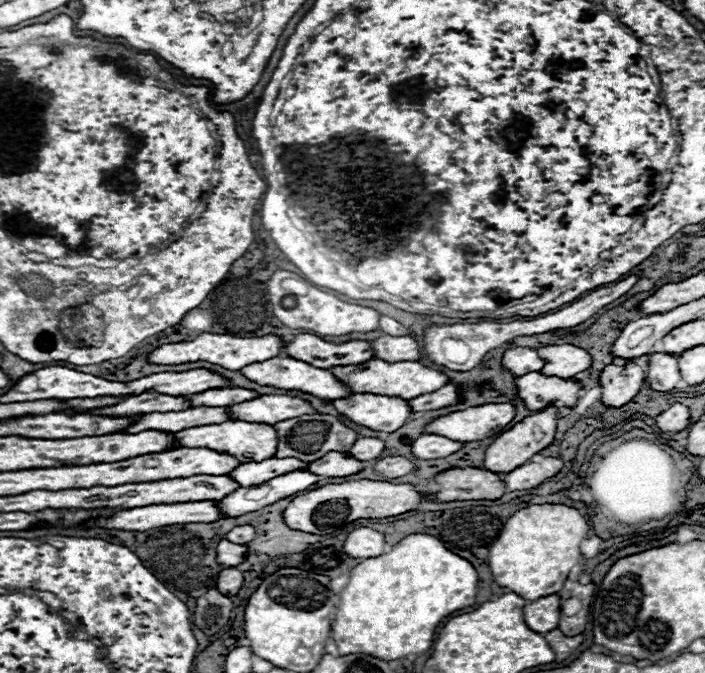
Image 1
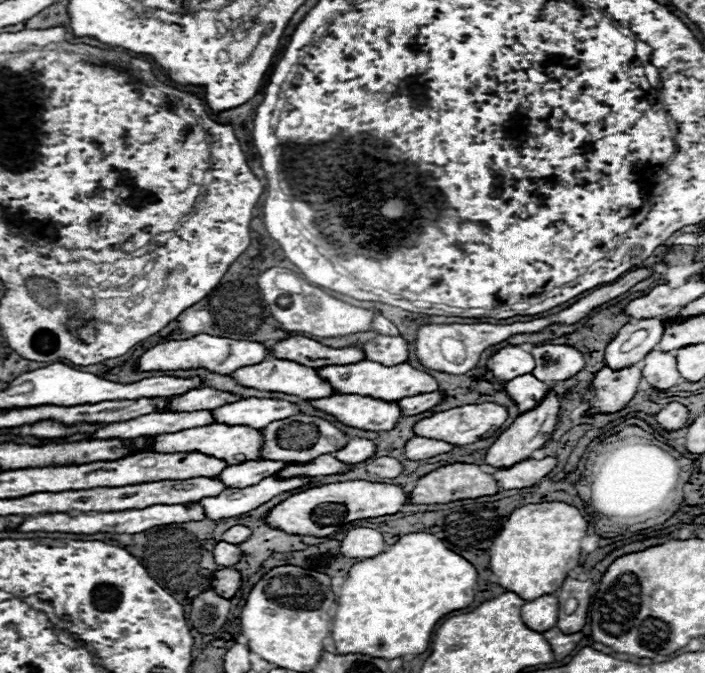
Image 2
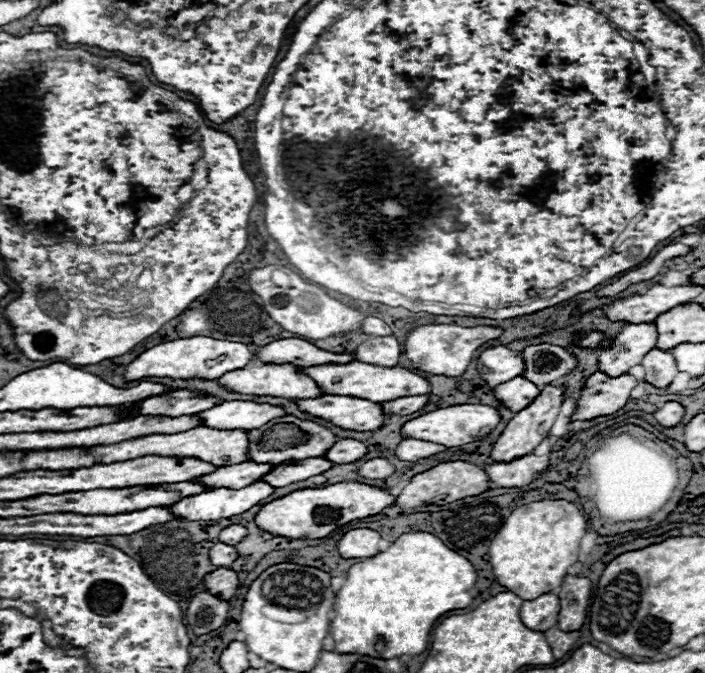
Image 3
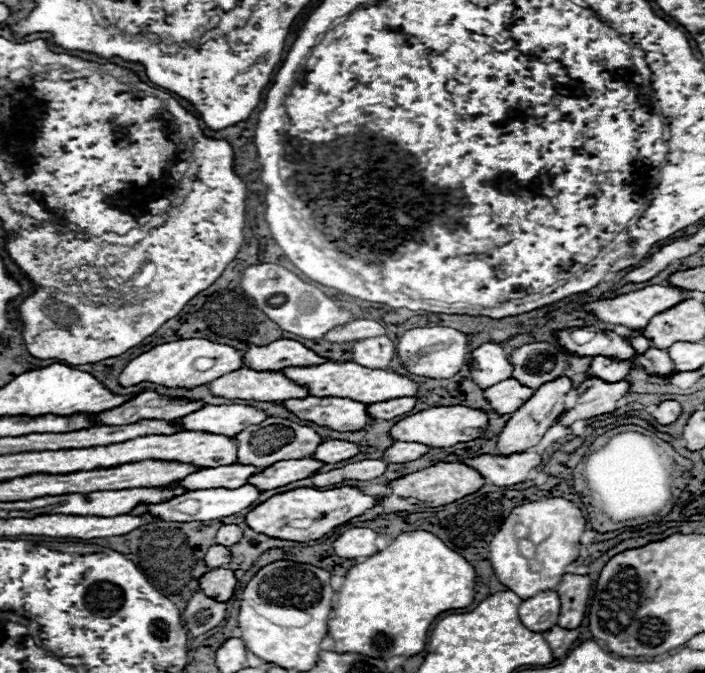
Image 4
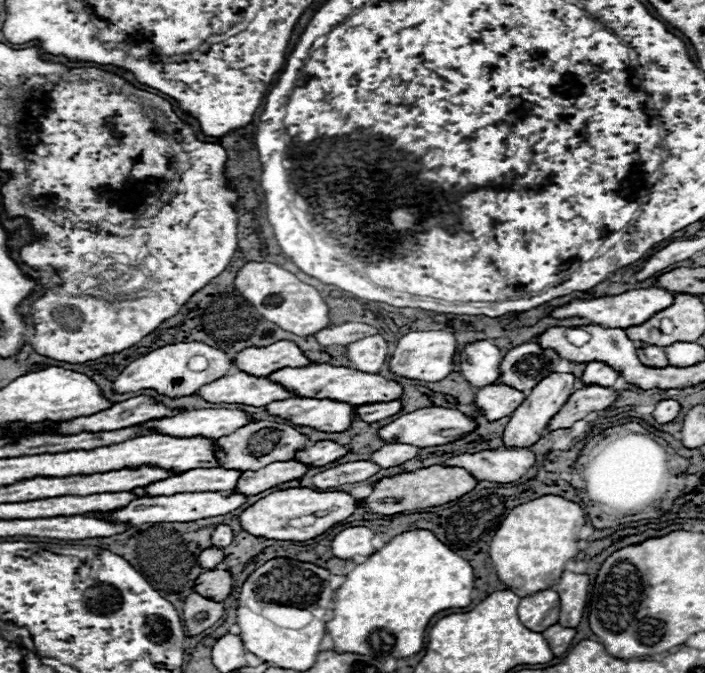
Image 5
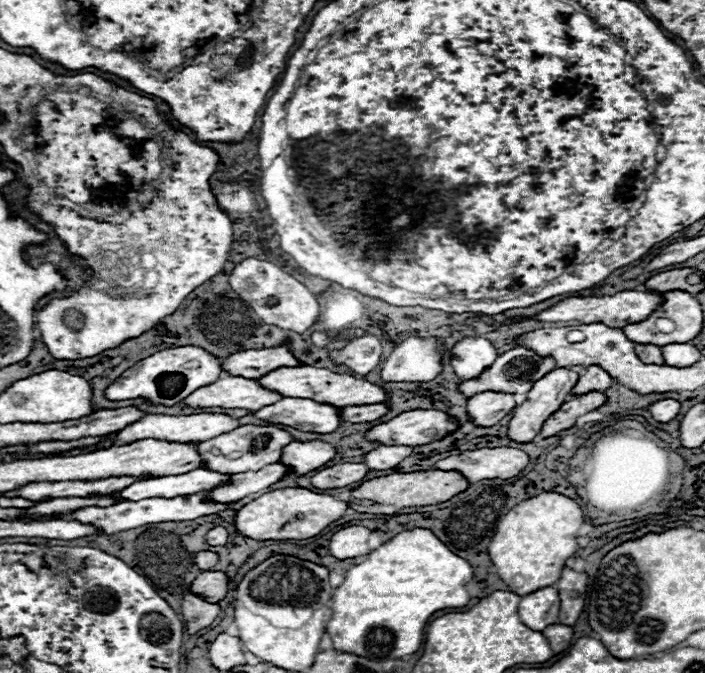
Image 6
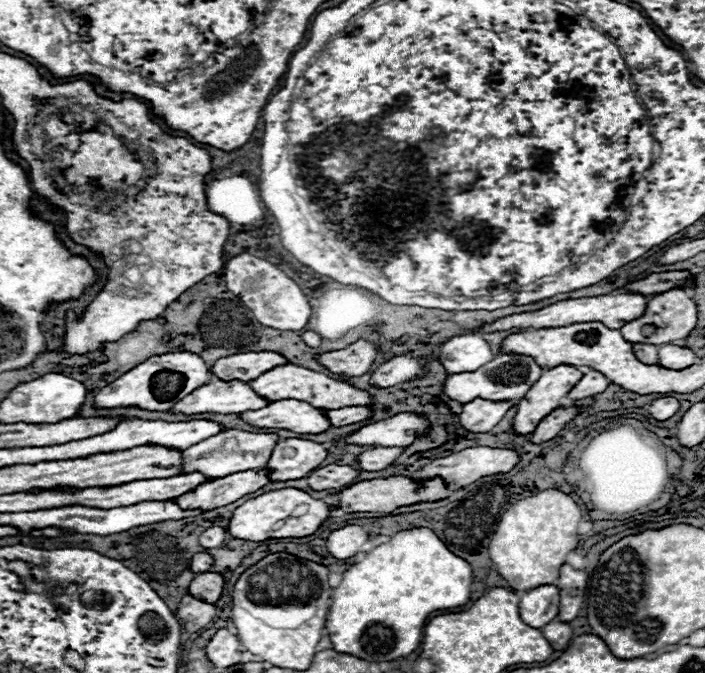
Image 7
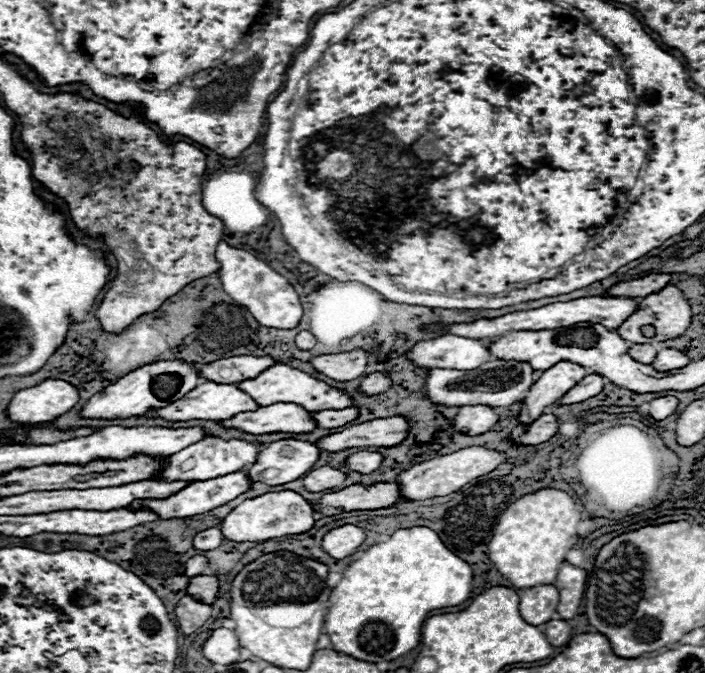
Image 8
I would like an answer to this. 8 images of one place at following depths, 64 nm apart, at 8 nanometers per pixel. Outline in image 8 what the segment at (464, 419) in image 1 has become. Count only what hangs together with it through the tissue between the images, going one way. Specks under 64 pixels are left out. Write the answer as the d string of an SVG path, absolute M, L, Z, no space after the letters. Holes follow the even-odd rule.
M402 416L376 418L370 422L354 424L342 432L328 434L316 442L322 452L340 452L346 448L364 448L364 446L392 446L400 444L406 436L408 424Z

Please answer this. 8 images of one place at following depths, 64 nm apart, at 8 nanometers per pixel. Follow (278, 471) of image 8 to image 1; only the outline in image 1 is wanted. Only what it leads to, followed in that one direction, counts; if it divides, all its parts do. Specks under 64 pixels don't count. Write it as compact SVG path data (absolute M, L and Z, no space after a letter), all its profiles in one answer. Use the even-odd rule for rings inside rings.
M358 438L346 454L354 460L368 462L368 460L378 458L382 450L384 450L384 442L380 438Z

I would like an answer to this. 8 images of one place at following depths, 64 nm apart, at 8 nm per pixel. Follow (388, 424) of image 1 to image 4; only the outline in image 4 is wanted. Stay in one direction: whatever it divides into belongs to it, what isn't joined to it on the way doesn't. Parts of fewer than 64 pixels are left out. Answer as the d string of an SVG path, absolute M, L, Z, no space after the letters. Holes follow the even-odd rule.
M290 398L284 400L284 408L300 420L314 422L336 432L354 432L362 430L368 424L364 404L348 398Z

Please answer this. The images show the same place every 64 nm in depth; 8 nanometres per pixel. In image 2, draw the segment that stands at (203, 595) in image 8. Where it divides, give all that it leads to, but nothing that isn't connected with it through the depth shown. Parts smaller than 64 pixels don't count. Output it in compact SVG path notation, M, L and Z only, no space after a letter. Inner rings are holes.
M220 568L212 576L212 590L216 594L220 594L222 598L232 598L238 592L240 582L242 582L242 578L240 578L240 574L236 570L232 570L232 568Z

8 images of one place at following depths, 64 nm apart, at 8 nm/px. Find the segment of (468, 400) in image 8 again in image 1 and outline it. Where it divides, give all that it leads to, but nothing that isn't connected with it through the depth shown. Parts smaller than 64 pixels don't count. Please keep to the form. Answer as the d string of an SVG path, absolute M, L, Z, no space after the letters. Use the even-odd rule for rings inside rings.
M572 344L542 346L536 352L544 360L544 368L540 370L540 374L544 376L572 378L578 372L584 372L590 368L590 354Z

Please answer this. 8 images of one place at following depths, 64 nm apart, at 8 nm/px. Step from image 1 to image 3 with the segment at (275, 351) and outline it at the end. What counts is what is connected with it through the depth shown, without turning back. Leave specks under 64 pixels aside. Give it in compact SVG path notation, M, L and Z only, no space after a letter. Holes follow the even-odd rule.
M194 336L194 338L180 338L172 342L164 342L160 346L154 346L140 354L134 362L130 362L124 370L124 380L140 380L140 378L180 378L180 380L192 380L192 378L202 378L202 380L216 380L224 372L232 372L236 368L244 368L256 358L254 350L250 350L244 344L228 342L228 340L214 340L208 336ZM210 360L212 366L208 368L204 362Z

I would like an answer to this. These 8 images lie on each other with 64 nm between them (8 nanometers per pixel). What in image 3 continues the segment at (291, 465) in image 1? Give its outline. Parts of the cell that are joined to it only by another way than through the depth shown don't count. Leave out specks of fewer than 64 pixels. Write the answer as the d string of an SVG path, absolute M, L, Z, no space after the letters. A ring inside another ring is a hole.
M242 462L242 464L232 464L228 468L216 468L222 472L210 472L204 476L192 478L192 482L200 482L204 486L212 488L244 488L244 484L256 482L264 472L268 472L272 464L256 464L256 462Z

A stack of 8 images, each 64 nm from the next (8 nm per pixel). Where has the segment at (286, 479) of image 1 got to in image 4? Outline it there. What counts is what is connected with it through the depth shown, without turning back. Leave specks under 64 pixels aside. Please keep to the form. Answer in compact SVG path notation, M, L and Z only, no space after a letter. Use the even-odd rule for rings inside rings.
M216 488L216 490L192 490L192 492L184 492L182 496L174 496L166 502L158 502L158 504L144 504L140 502L136 508L132 508L132 516L142 516L142 514L152 514L158 520L178 520L178 522L196 522L196 520L216 520L216 518L224 518L230 514L240 512L242 508L250 506L262 492L256 492L256 488L236 488L236 490L226 490L226 488Z

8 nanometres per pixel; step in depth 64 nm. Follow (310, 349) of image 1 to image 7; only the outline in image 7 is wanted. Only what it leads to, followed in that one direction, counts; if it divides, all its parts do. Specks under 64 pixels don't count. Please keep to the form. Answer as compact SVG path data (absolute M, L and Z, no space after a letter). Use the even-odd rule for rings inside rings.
M246 352L216 360L210 370L218 380L254 380L276 364L288 364L288 360L276 352Z

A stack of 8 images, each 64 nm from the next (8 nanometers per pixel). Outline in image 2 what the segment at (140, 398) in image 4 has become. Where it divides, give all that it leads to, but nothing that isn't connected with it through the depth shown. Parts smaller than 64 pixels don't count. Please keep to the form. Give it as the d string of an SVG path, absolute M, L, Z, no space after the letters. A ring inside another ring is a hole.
M196 388L190 392L184 392L180 396L168 398L168 412L194 412L194 410L212 410L220 408L226 402L236 402L240 396L228 394L228 392L218 392L212 388Z

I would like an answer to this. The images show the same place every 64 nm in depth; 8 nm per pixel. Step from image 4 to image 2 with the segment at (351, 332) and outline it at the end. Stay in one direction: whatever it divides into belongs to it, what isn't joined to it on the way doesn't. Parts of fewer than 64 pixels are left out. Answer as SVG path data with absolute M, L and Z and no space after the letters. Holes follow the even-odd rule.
M374 316L374 320L372 320L372 330L378 332L378 334L382 334L382 336L398 336L396 326L394 326L390 320L386 320L384 316Z

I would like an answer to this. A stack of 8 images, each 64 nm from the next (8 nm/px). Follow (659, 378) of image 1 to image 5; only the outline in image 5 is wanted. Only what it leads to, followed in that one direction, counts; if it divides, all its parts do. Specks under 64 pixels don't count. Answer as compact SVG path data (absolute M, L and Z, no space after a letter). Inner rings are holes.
M640 346L640 348L636 348L636 354L640 356L642 364L656 364L660 368L664 364L668 364L664 348L658 348L658 346Z

